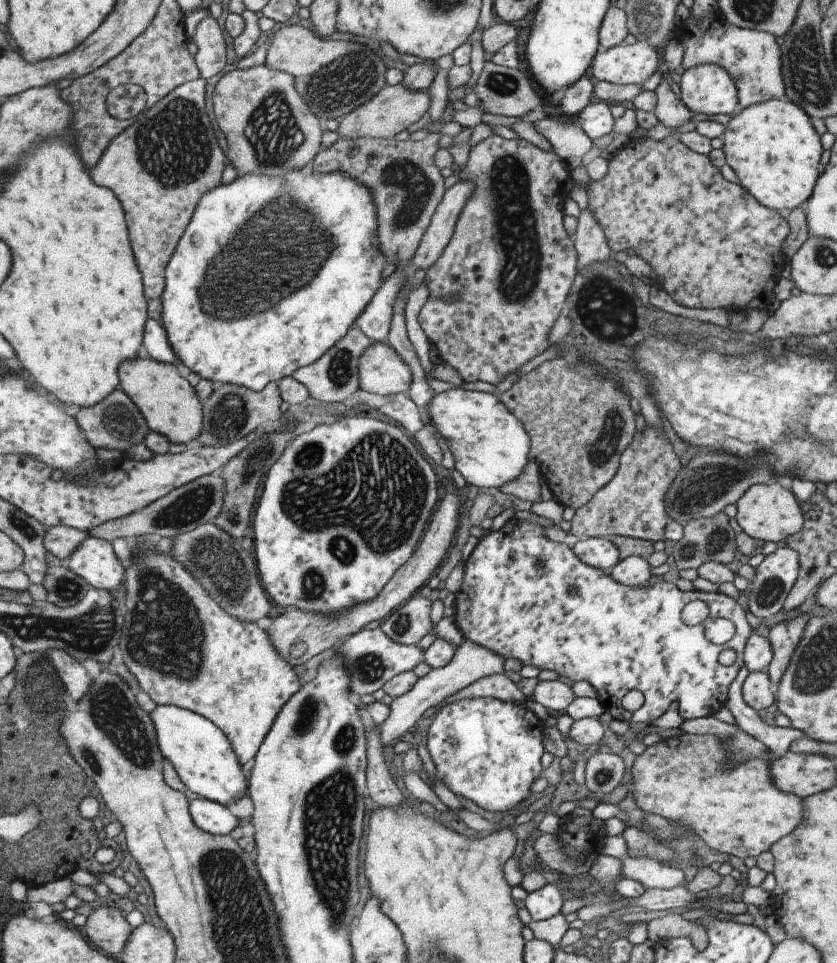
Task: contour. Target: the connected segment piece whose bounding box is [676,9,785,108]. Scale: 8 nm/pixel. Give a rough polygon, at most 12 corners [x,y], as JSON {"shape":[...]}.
{"shape":[[718,9],[676,28],[681,68],[729,72],[741,108],[784,97],[771,34]]}

